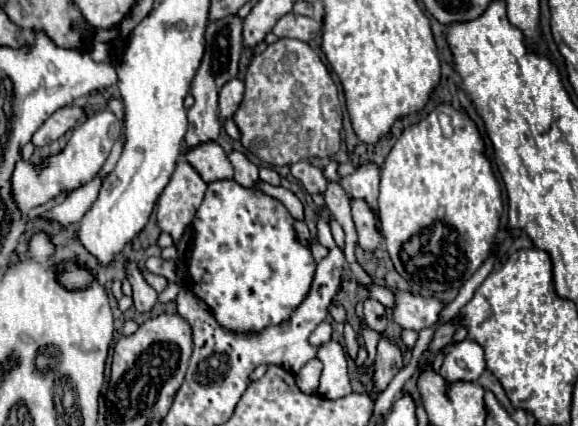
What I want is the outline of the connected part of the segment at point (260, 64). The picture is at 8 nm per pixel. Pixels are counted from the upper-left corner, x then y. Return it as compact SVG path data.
M278 39L268 45L264 53L252 57L246 73L246 93L234 115L236 125L242 131L242 145L258 155L268 165L292 165L308 157L330 157L340 149L340 129L342 113L338 101L338 89L318 57L308 43L298 39Z

